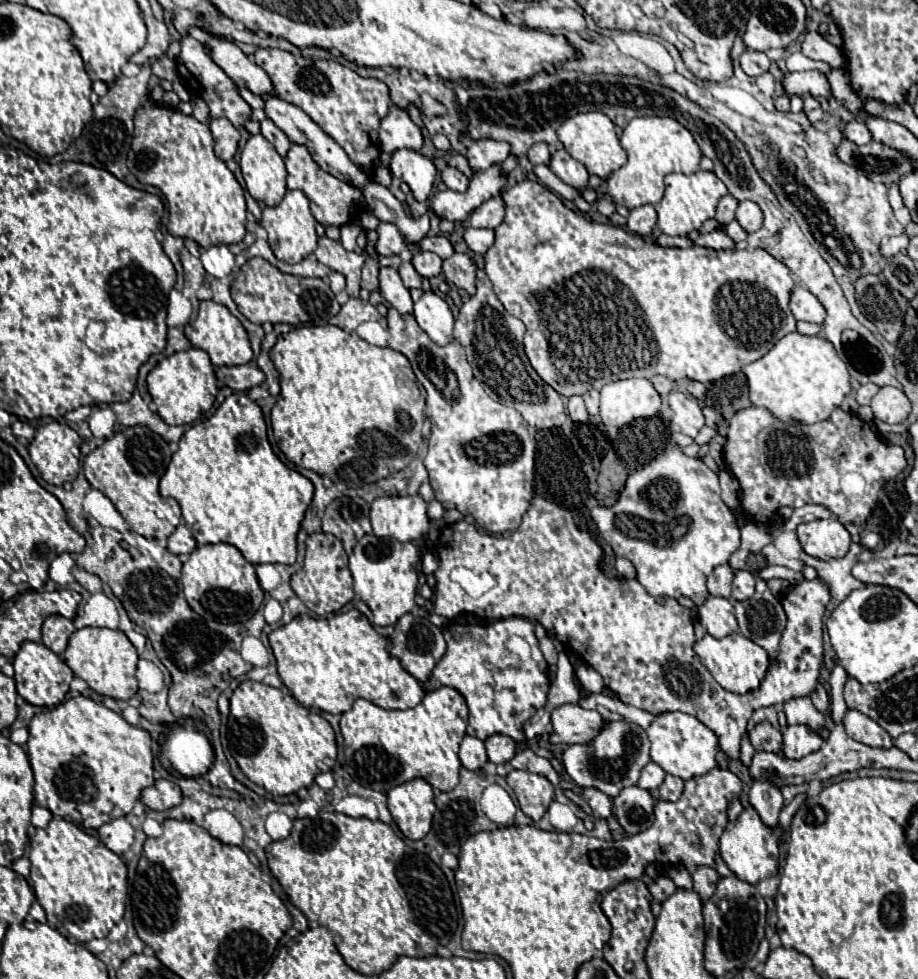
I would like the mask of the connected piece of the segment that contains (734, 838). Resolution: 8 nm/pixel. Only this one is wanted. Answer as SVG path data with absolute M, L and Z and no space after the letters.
M750 806L734 822L728 822L728 826L724 828L720 836L720 856L726 862L726 866L736 874L736 878L748 884L756 884L758 878L764 880L778 874L778 866L780 866L778 842L780 842L780 830L778 828L768 830L768 826L760 822L760 816Z

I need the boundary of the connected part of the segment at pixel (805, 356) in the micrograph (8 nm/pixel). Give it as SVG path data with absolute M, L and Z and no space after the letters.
M800 332L780 338L766 356L746 364L742 372L748 378L752 404L772 410L782 422L816 424L826 420L850 392L850 374L834 346L820 336L804 336Z

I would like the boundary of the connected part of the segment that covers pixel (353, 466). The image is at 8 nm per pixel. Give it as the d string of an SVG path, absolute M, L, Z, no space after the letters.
M302 326L302 328L294 328L286 334L280 334L274 348L270 350L270 358L280 374L280 396L278 402L272 408L272 432L274 432L274 440L278 444L278 448L282 450L282 454L296 466L300 468L308 468L320 476L328 476L334 484L342 484L346 488L360 488L366 484L374 484L386 476L390 476L392 472L400 472L402 468L406 468L418 452L418 444L422 442L422 424L424 424L424 412L420 410L420 388L416 382L416 376L410 368L408 358L402 352L396 352L392 348L380 348L380 346L372 346L366 340L362 340L356 332L346 332L338 326Z

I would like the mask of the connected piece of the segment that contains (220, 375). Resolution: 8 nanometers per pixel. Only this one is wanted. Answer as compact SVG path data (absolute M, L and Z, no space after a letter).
M252 364L230 366L230 368L222 366L222 368L216 368L216 378L232 390L246 392L246 390L260 386L264 382L264 372Z

